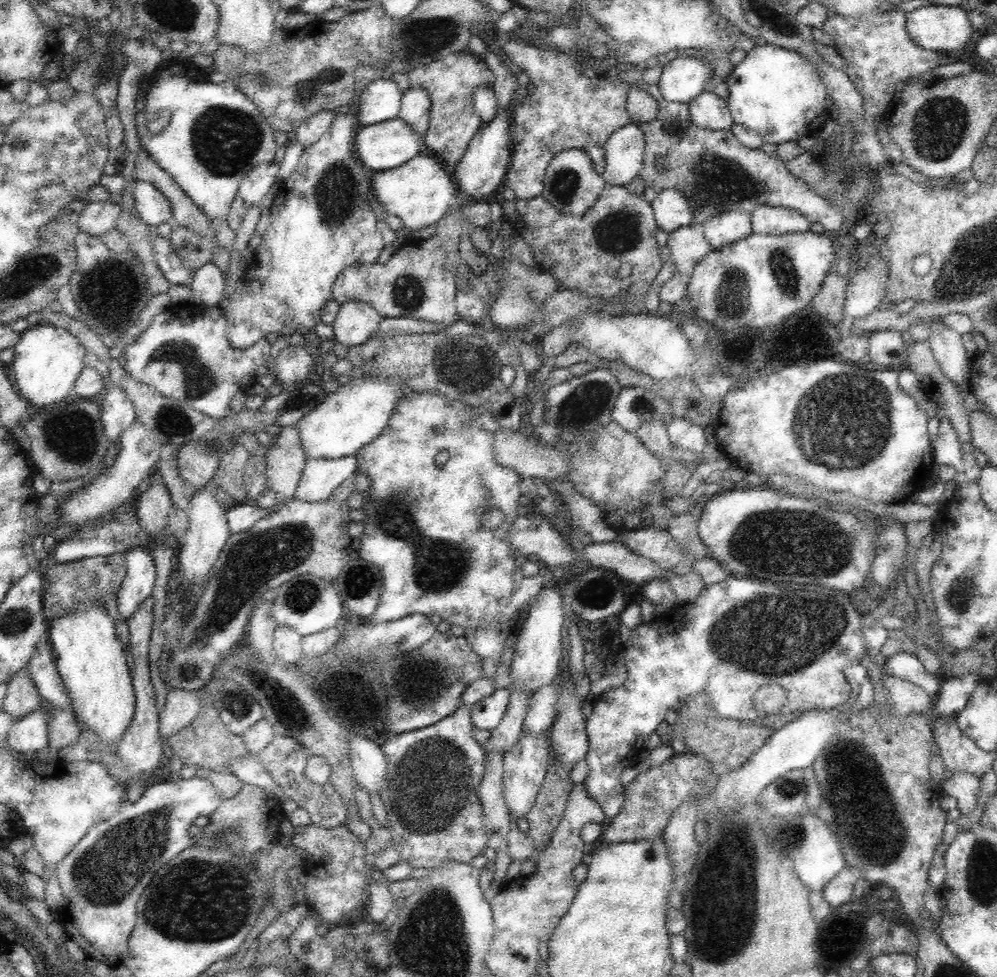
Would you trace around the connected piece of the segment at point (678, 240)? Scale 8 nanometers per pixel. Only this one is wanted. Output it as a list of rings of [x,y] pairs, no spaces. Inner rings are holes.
[[[700,223],[673,230],[669,233],[667,246],[676,272],[686,276],[691,275],[696,264],[713,249]]]

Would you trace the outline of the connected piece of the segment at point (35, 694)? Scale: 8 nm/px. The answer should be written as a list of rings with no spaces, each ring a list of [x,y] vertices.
[[[24,667],[7,682],[7,693],[3,700],[3,709],[10,714],[13,722],[40,709],[40,693]]]

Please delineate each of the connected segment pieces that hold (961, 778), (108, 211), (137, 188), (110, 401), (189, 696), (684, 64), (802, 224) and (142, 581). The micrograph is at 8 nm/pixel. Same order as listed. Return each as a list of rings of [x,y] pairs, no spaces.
[[[958,772],[942,782],[944,794],[956,798],[957,808],[961,814],[975,814],[975,806],[979,798],[976,794],[978,794],[980,779],[970,772]]]
[[[109,200],[102,202],[90,201],[79,216],[79,231],[85,232],[90,236],[106,234],[108,230],[116,228],[118,216],[120,216],[122,212],[119,204],[112,203]]]
[[[135,180],[134,186],[132,186],[132,194],[135,200],[134,209],[140,215],[142,222],[150,226],[158,226],[173,218],[170,201],[152,183]]]
[[[118,387],[103,392],[102,424],[108,442],[114,442],[137,418],[133,403],[127,394]]]
[[[169,689],[165,704],[159,712],[158,735],[162,737],[162,746],[167,740],[186,728],[198,714],[200,695],[198,692],[183,692],[181,689]]]
[[[678,56],[663,67],[657,86],[667,101],[688,105],[700,92],[704,92],[711,78],[711,70],[702,59]]]
[[[764,205],[751,214],[752,232],[760,235],[785,235],[809,230],[811,223],[805,216],[784,207]]]
[[[134,549],[124,553],[127,573],[117,590],[118,615],[128,620],[134,615],[136,608],[152,594],[156,567],[152,554],[146,550]]]

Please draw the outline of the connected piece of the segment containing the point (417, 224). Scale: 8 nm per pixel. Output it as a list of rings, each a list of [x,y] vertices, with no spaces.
[[[414,156],[398,168],[376,172],[372,178],[372,188],[385,212],[402,219],[408,230],[436,225],[446,215],[452,200],[460,197],[451,170],[430,156]]]

